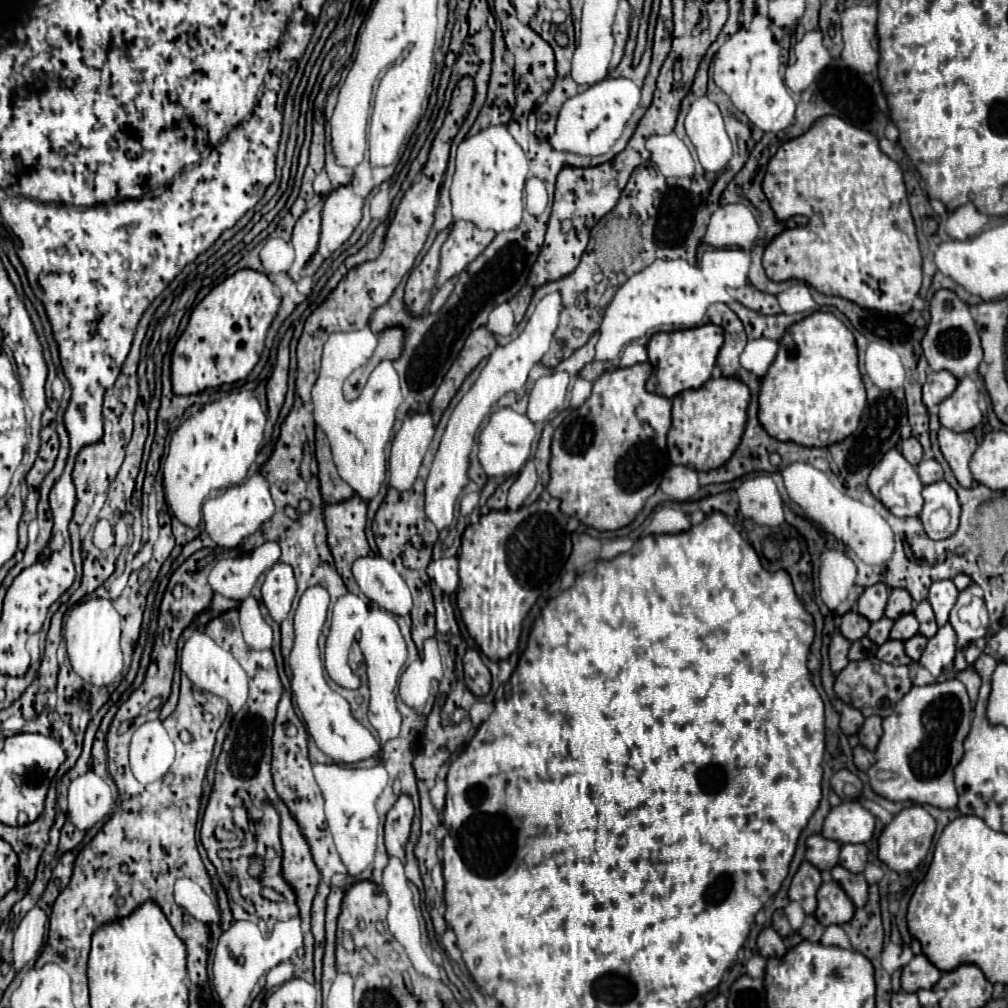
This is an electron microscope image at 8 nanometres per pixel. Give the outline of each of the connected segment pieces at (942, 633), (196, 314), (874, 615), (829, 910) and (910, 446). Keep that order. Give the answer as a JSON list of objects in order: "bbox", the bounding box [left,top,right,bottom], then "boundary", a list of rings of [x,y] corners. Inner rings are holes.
[{"bbox":[919,624,955,676],"boundary":[[[951,624],[941,626],[937,634],[927,642],[919,664],[931,672],[931,676],[939,676],[949,672],[955,660],[955,630]]]},{"bbox":[171,270,281,394],"boundary":[[[239,270],[215,286],[191,312],[189,324],[175,344],[171,382],[175,394],[197,394],[205,388],[247,378],[259,362],[267,330],[281,306],[275,284],[257,270]]]},{"bbox":[857,584,889,622],"boundary":[[[873,584],[865,588],[865,592],[857,600],[857,612],[865,616],[869,622],[877,622],[883,618],[883,610],[889,598],[889,588],[885,584]]]},{"bbox":[815,882,855,926],"boundary":[[[827,882],[817,892],[817,910],[815,918],[823,926],[831,924],[845,924],[853,918],[855,906],[843,892],[843,888],[837,882]]]},{"bbox":[901,438,923,466],"boundary":[[[907,438],[901,444],[901,454],[907,462],[911,462],[911,466],[917,466],[923,458],[923,448],[919,446],[919,442],[915,438]]]}]

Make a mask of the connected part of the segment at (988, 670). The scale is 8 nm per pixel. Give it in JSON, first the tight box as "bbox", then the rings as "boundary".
{"bbox":[973,654,997,678],"boundary":[[[981,654],[979,660],[973,664],[973,670],[983,678],[983,676],[991,676],[993,670],[995,670],[995,666],[997,666],[997,662],[995,662],[991,656]]]}

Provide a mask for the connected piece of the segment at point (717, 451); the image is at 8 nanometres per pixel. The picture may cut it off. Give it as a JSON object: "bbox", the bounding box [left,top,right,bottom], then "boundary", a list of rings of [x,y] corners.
{"bbox":[667,378,749,470],"boundary":[[[735,378],[707,380],[697,390],[685,390],[673,400],[673,424],[667,434],[667,450],[673,464],[691,466],[693,470],[719,468],[733,454],[747,420],[749,390]]]}

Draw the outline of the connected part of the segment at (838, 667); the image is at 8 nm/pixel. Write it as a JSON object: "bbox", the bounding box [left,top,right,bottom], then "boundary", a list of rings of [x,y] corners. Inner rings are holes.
{"bbox":[829,634,849,674],"boundary":[[[835,634],[831,638],[831,644],[829,644],[829,664],[831,664],[831,672],[833,674],[839,674],[847,664],[847,650],[849,650],[849,644],[841,634]]]}

